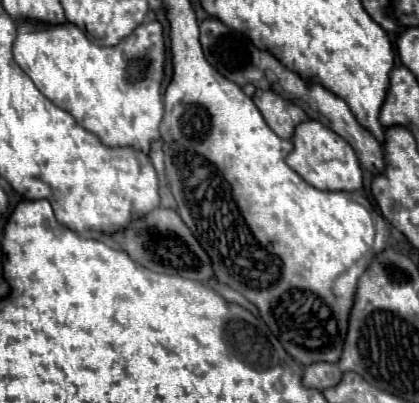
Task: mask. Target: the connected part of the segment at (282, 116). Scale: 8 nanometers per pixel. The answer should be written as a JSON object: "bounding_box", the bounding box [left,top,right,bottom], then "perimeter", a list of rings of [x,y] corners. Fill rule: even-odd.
{"bounding_box":[254,89,308,139],"perimeter":[[[256,89],[254,103],[260,109],[268,127],[282,139],[290,139],[294,133],[294,127],[308,119],[304,109],[300,109],[298,105],[278,97],[274,91]]]}

